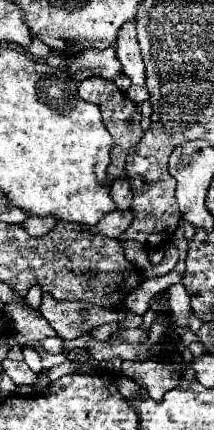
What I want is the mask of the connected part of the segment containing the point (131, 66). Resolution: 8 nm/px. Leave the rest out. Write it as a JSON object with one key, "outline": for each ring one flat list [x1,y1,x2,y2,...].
{"outline":[[127,20,121,26,115,50,117,50,117,60,121,62,121,70,133,80,133,84,145,86,145,66,135,36,135,20]]}

